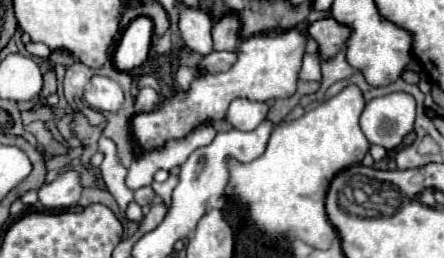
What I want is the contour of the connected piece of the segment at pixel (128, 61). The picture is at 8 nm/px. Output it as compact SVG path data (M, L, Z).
M137 17L123 31L123 37L113 53L113 65L119 71L135 71L149 63L153 23L149 17Z

